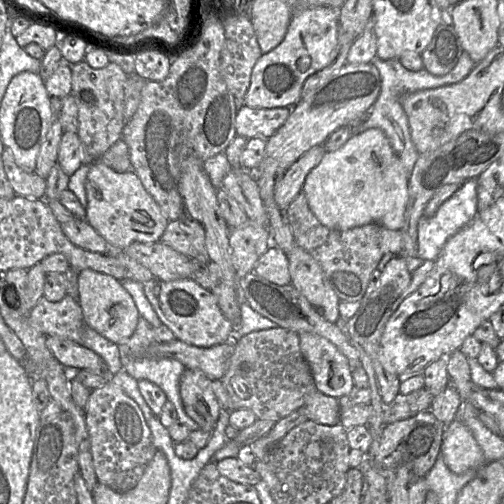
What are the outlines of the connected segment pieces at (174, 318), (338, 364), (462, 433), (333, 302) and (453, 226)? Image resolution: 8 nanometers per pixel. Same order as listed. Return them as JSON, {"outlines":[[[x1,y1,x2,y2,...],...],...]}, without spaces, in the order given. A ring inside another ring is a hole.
{"outlines":[[[153,278,144,283,144,294,161,320,177,340,197,347,212,347,234,339,234,328,223,315,215,295,193,278,162,281]],[[315,333,299,334,301,352,309,364,317,391,341,398,354,387,348,359,328,339]],[[454,420,446,426,440,452,446,466,454,474,481,469,486,464,481,448,460,420]],[[298,245,287,253,287,258,292,285,313,307,323,309,324,319,335,324,340,318,340,299,326,282,320,264]],[[469,179,431,217,418,222,417,257,435,261,450,237,467,226,478,213,477,180]]]}

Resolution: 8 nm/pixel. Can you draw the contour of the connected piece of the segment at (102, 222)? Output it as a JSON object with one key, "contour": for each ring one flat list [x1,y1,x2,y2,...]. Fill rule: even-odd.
{"contour":[[95,161,90,165,85,190,86,221,115,251,124,251,134,242,160,242,169,220,133,170,118,173,104,163]]}

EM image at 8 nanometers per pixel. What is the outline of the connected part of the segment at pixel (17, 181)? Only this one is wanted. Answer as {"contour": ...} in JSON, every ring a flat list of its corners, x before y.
{"contour":[[7,147,2,153,2,161,7,178,16,195,45,200,46,179,35,172,25,172,17,166,11,150]]}

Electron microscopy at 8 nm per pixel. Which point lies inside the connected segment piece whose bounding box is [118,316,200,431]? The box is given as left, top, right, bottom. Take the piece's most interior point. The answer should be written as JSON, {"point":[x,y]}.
{"point":[136,360]}

